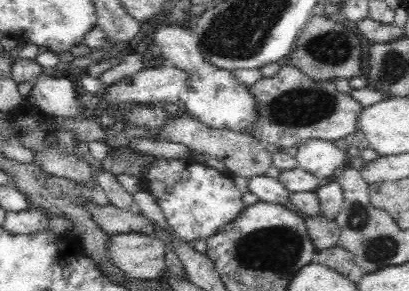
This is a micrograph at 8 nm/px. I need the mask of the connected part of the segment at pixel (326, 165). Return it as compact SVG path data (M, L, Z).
M311 139L297 146L296 161L309 174L324 180L347 163L350 150L343 150L331 141Z

